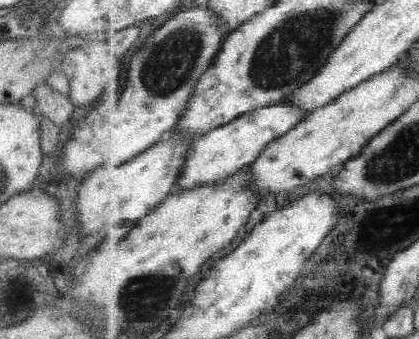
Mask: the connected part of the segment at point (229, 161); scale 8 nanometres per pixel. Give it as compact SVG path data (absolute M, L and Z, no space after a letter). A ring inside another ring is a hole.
M286 99L278 105L250 110L228 125L217 127L206 135L195 136L188 148L190 153L186 155L184 167L179 173L177 190L204 187L216 183L219 179L233 177L242 168L256 162L270 142L285 136L310 113L299 109Z

